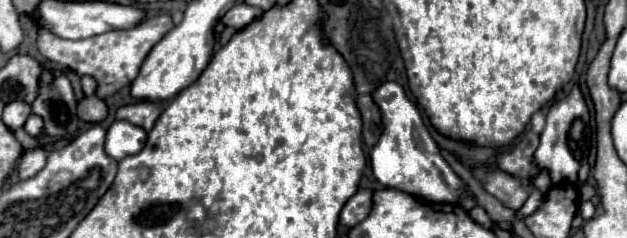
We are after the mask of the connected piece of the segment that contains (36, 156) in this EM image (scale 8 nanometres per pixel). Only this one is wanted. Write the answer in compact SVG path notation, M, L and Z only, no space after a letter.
M44 149L26 151L22 155L22 159L20 159L20 165L18 165L20 179L34 177L34 173L40 173L42 171L42 165L46 165L46 151Z

